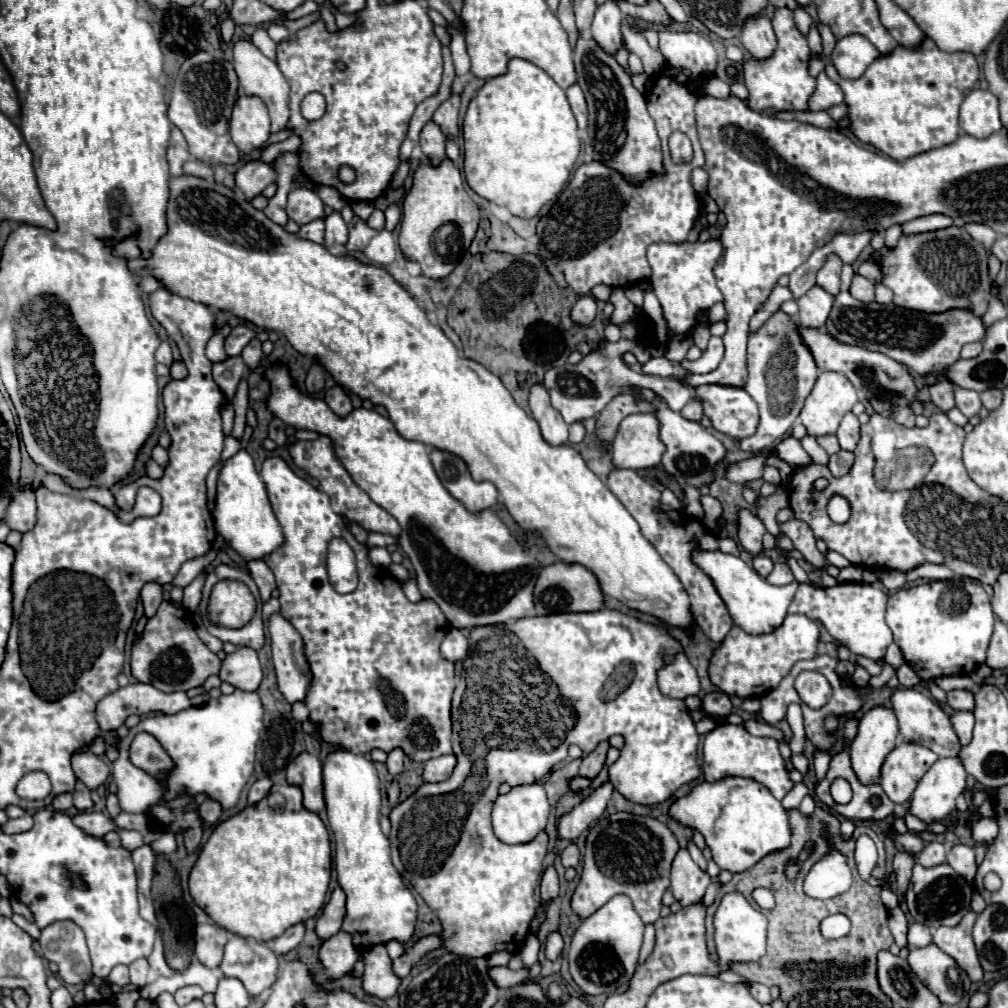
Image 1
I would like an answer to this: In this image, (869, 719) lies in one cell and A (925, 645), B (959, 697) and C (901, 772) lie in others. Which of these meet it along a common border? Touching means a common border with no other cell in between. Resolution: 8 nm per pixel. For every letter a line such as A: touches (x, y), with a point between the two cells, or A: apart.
A: apart
B: apart
C: touches (883, 761)

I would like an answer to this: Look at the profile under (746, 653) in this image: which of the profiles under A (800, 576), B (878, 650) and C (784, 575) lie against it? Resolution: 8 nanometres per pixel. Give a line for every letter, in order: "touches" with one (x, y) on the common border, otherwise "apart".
A: apart
B: touches (804, 615)
C: apart

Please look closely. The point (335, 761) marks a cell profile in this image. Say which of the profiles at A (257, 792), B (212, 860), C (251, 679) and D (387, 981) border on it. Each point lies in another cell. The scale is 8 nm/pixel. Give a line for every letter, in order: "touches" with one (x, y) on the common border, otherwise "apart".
A: apart
B: touches (329, 832)
C: apart
D: touches (373, 945)

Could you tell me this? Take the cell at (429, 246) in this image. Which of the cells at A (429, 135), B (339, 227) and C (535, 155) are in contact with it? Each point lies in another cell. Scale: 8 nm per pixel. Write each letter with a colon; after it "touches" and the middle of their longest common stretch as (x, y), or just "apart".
A: touches (433, 164)
B: apart
C: touches (464, 181)

